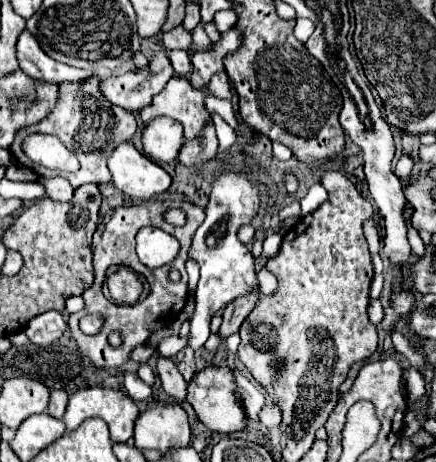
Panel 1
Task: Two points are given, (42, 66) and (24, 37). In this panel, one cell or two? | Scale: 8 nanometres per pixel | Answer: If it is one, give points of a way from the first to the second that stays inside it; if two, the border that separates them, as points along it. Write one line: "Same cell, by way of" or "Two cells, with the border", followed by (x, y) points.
Same cell, by way of (35, 52)

